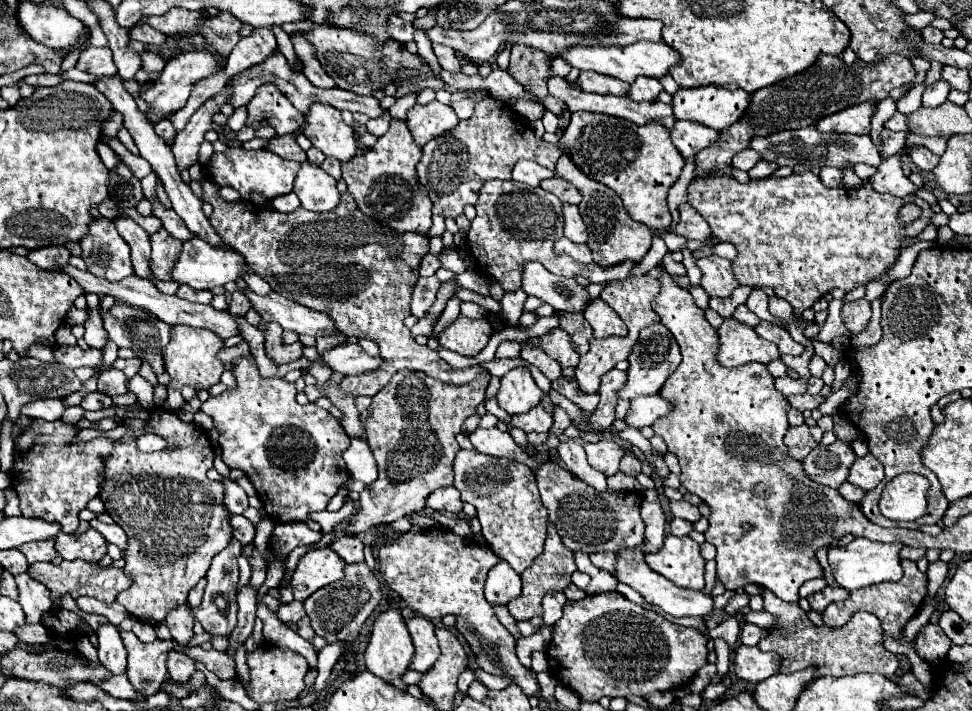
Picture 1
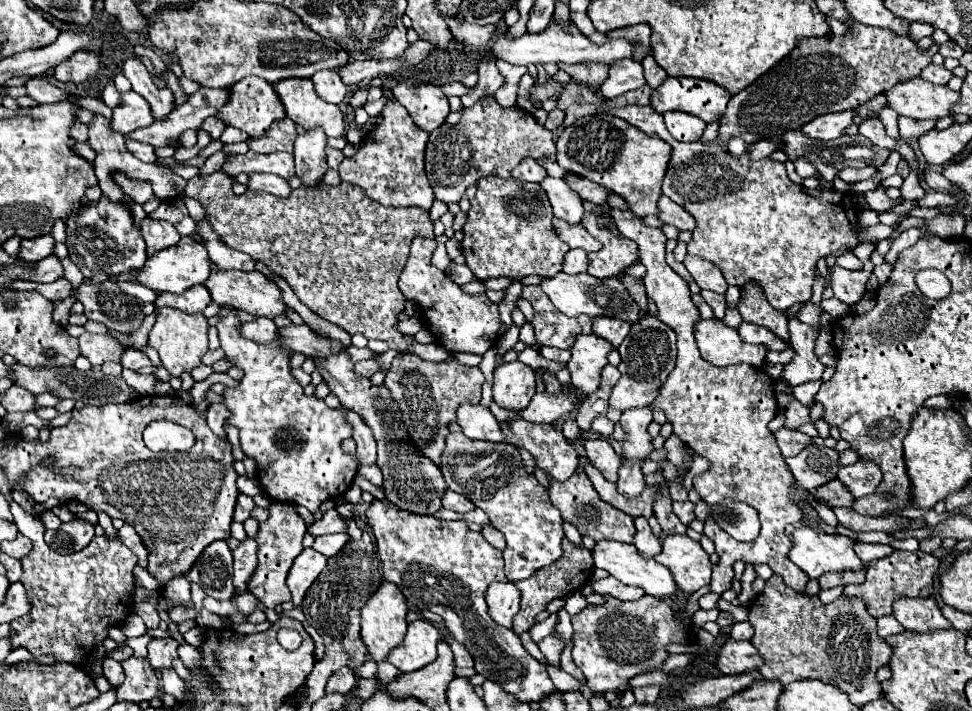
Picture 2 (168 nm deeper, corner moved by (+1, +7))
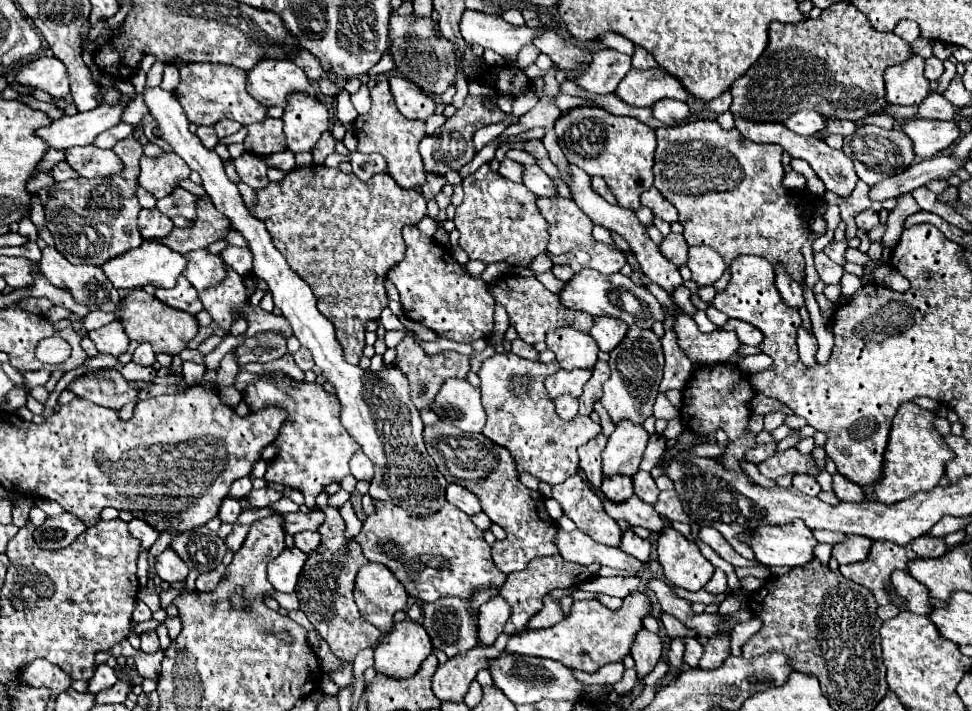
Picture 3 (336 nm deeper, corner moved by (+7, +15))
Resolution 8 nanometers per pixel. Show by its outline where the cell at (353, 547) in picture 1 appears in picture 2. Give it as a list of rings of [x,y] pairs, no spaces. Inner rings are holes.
[[[334,533],[334,535],[326,535],[326,537],[316,537],[312,547],[314,547],[314,551],[318,551],[322,555],[332,557],[342,549],[342,545],[346,545],[348,539],[350,537],[346,533]]]

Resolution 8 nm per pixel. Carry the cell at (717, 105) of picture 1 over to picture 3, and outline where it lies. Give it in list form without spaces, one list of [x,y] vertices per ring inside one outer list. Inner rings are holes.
[[[630,69],[614,93],[634,107],[652,107],[656,101],[666,97],[680,101],[688,101],[692,97],[684,85],[680,85],[676,77],[670,77],[664,69]]]

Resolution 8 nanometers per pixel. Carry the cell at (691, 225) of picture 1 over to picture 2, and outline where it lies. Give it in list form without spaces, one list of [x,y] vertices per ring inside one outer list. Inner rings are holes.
[[[666,195],[660,197],[658,209],[660,209],[660,213],[658,213],[658,219],[660,221],[670,223],[670,225],[678,227],[680,231],[692,231],[694,229],[694,217],[690,217],[690,213],[686,213],[680,205],[676,205]]]

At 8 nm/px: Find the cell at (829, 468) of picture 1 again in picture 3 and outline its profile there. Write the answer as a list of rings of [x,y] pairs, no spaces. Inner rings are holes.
[[[790,447],[786,451],[780,451],[780,453],[768,457],[766,461],[762,461],[758,465],[758,469],[768,479],[778,479],[782,475],[798,475],[798,473],[816,477],[822,473],[816,465],[812,453],[800,453],[796,447]]]

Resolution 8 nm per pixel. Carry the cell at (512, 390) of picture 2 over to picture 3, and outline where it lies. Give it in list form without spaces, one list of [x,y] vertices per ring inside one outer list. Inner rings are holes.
[[[496,353],[486,359],[478,371],[482,405],[488,415],[482,433],[490,441],[510,449],[512,457],[516,459],[518,473],[528,471],[550,485],[562,483],[578,473],[576,449],[602,431],[602,427],[590,417],[578,415],[572,421],[562,421],[556,415],[554,403],[548,399],[548,391],[544,389],[544,379],[558,369],[560,365],[556,365],[556,361],[540,363],[522,359],[514,353]]]

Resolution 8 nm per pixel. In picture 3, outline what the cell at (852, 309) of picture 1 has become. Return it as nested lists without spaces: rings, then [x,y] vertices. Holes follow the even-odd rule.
[[[822,251],[814,253],[814,265],[816,265],[816,271],[818,271],[820,279],[826,285],[840,285],[844,269],[840,265],[836,265],[832,259],[828,259]]]

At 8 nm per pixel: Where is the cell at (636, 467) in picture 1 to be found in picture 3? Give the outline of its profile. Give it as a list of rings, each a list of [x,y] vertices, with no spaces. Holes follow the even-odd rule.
[[[604,477],[600,491],[612,499],[612,501],[626,501],[628,497],[632,497],[634,489],[632,489],[632,477]]]

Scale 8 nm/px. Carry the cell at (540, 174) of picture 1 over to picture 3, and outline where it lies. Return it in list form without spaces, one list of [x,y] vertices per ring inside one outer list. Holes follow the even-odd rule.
[[[504,159],[500,163],[500,169],[498,173],[510,181],[516,181],[516,183],[522,183],[522,171],[524,171],[524,165],[512,161],[512,159]]]

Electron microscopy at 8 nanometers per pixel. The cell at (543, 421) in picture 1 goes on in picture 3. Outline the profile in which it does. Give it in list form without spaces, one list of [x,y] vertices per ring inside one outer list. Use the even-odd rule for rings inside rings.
[[[560,369],[558,373],[550,375],[544,381],[544,385],[546,385],[548,393],[550,393],[550,399],[560,397],[562,393],[570,393],[572,397],[580,397],[582,387],[590,379],[590,375],[592,375],[592,371],[588,371],[588,369],[576,369],[576,371]]]

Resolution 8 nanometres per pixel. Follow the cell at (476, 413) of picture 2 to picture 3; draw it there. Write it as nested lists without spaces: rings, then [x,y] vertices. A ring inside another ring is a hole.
[[[448,379],[440,387],[432,409],[442,421],[456,425],[464,433],[480,433],[486,423],[480,391],[462,379]]]

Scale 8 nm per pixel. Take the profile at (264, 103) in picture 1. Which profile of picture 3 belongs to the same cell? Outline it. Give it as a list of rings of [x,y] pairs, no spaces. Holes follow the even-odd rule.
[[[188,63],[180,67],[180,77],[182,81],[174,93],[182,109],[186,111],[188,121],[196,125],[214,125],[220,119],[232,119],[240,121],[242,125],[250,125],[268,117],[268,109],[248,93],[248,73],[238,67],[216,63]]]

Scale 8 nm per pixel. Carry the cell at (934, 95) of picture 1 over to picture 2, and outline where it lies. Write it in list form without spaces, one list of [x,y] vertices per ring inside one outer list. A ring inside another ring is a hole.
[[[928,65],[926,69],[922,69],[920,73],[922,79],[930,81],[930,83],[938,83],[938,85],[946,85],[952,79],[952,73],[944,67],[944,65]]]

